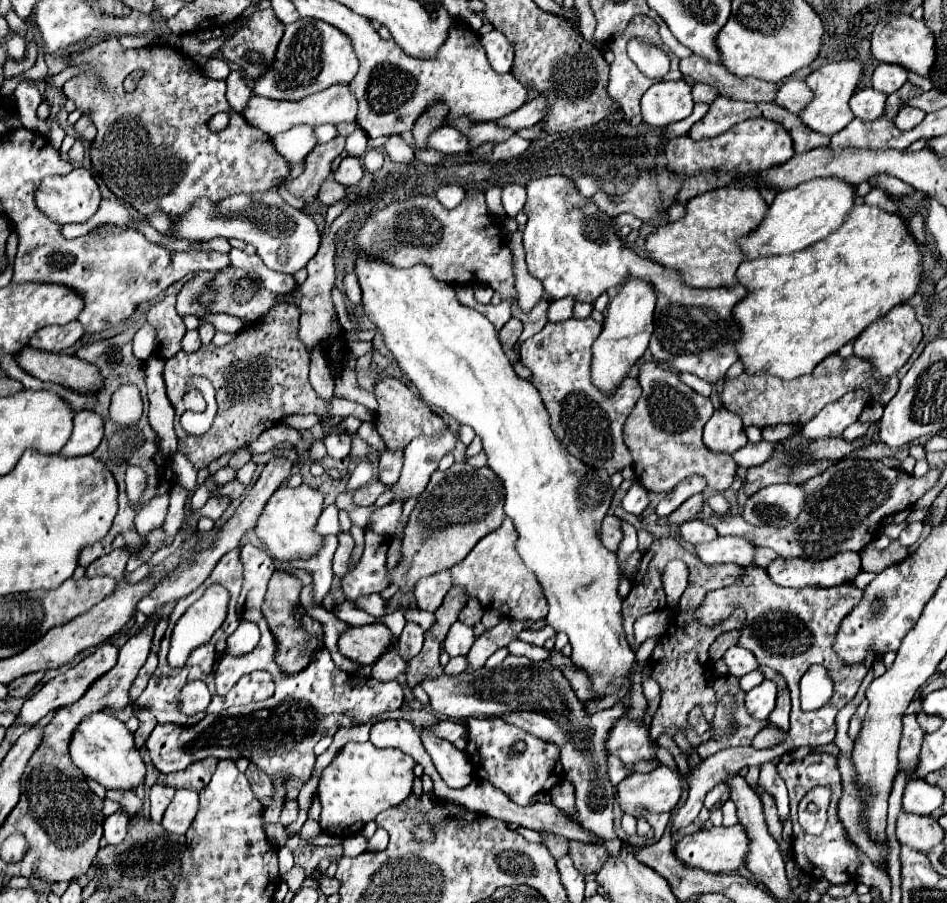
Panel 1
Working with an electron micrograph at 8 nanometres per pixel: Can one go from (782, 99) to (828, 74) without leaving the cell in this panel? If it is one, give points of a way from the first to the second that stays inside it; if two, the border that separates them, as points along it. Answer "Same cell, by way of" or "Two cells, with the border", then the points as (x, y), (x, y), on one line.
Two cells, with the border (799, 116), (799, 113), (801, 113), (803, 109), (807, 108), (807, 105), (811, 103), (814, 97), (813, 90), (807, 85), (805, 78)

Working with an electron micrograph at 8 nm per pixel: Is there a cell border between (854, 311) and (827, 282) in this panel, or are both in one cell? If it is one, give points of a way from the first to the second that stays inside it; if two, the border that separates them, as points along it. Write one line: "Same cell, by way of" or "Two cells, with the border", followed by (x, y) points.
Same cell, by way of (844, 313)

